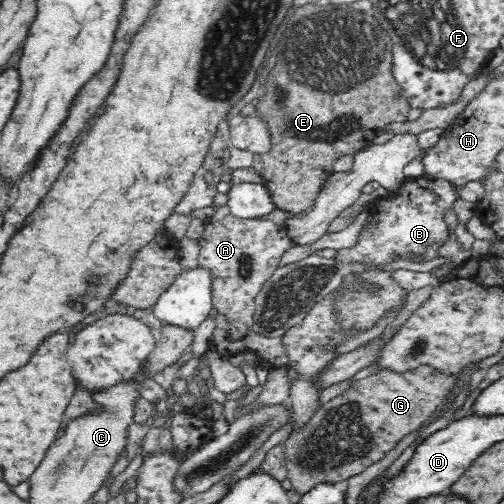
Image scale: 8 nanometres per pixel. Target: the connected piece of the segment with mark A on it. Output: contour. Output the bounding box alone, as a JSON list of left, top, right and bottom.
[175,175,295,369]

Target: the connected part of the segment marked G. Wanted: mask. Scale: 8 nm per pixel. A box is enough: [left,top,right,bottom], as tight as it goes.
[283,366,458,496]

